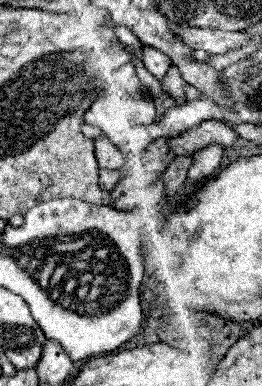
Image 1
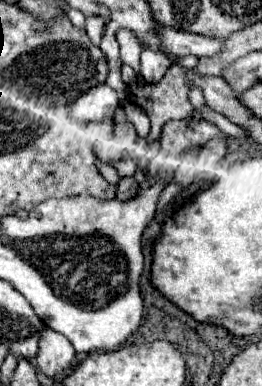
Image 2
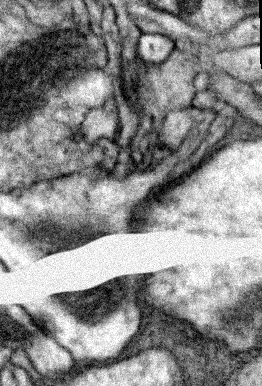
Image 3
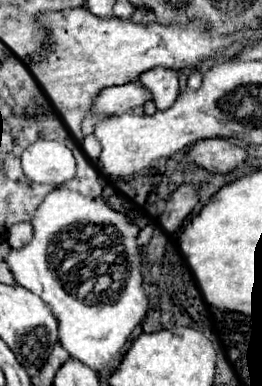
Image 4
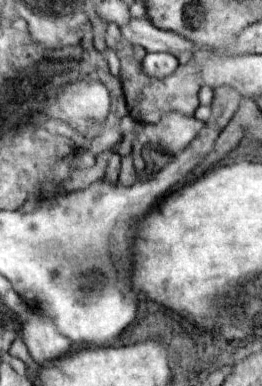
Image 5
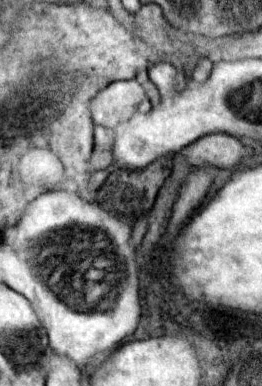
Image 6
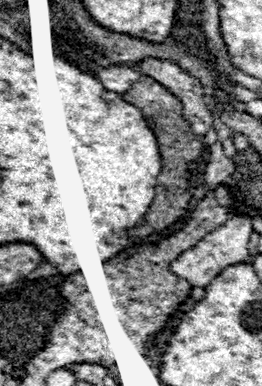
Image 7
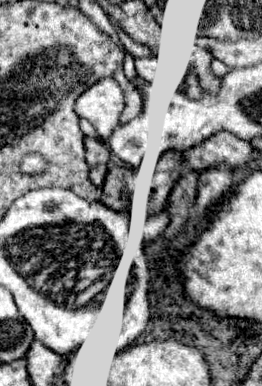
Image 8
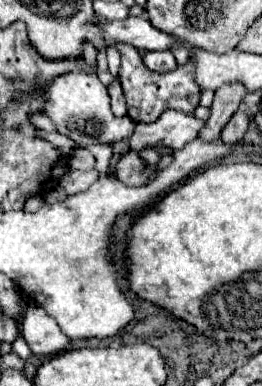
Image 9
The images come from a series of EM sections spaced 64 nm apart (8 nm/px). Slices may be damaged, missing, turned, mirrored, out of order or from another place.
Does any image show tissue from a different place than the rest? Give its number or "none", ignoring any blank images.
7

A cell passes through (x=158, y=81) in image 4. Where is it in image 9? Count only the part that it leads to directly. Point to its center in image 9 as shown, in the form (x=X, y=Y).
(x=157, y=62)

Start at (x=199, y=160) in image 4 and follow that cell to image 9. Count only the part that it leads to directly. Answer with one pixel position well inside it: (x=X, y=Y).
(x=175, y=129)

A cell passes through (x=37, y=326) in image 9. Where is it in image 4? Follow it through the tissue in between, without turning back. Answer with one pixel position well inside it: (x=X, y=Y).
(x=78, y=385)

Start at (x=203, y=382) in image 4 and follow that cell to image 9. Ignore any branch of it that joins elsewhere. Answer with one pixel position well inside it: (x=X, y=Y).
(x=91, y=376)

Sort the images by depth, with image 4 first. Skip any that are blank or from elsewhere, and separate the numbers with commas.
4, 6, 8, 1, 2, 3, 5, 9

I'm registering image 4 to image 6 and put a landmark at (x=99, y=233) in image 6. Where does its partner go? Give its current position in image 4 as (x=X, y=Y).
(x=110, y=226)

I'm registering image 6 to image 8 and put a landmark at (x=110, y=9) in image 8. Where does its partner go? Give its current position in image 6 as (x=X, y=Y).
(x=124, y=13)

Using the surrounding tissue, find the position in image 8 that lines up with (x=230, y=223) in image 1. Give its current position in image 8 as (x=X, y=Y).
(x=257, y=236)

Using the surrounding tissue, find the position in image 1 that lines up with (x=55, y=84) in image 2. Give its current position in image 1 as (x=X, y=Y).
(x=61, y=92)

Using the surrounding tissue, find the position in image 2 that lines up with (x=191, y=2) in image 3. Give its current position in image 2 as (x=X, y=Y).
(x=191, y=15)

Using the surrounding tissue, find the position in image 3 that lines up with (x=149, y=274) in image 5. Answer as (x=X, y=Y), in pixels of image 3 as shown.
(x=153, y=289)

